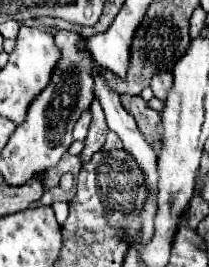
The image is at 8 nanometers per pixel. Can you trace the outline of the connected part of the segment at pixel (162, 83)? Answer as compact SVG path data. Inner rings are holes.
M158 72L156 76L152 76L154 80L150 82L150 88L154 92L156 98L160 100L166 100L166 94L170 90L170 84L172 84L172 74L170 72Z

